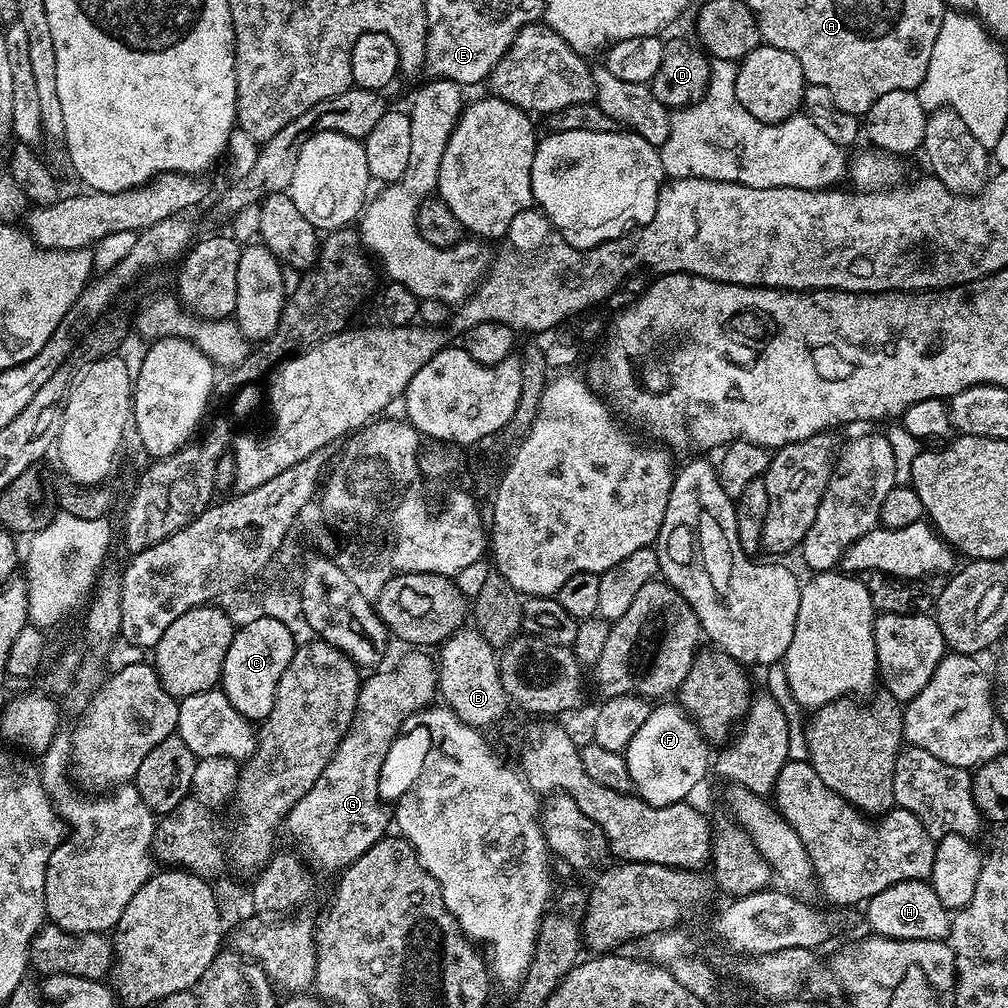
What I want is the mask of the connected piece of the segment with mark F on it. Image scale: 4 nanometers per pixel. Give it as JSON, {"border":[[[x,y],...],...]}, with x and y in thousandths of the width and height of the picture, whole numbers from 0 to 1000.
{"border":[[[674,697],[652,698],[645,702],[644,711],[625,732],[617,749],[630,789],[645,800],[656,802],[682,795],[683,789],[697,776],[698,769],[704,766],[704,739]]]}

